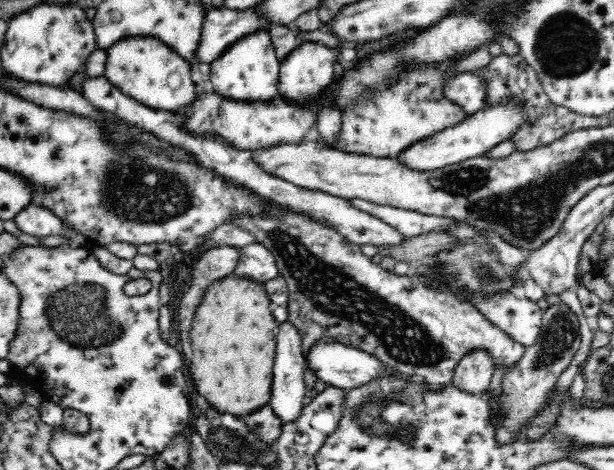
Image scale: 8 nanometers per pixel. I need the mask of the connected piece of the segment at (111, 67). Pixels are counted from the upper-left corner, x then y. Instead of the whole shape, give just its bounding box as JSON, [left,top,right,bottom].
[106,37,196,112]

